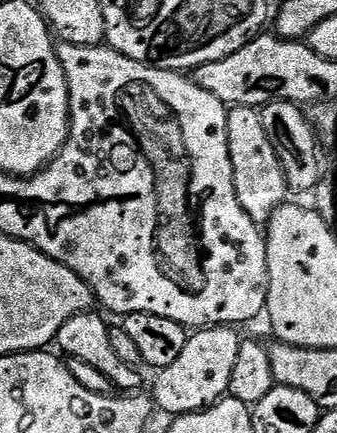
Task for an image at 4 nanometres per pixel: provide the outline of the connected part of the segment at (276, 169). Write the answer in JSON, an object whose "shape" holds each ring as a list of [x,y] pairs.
{"shape":[[[239,105],[229,109],[227,119],[227,139],[229,140],[229,154],[231,167],[235,179],[235,195],[251,215],[251,219],[258,227],[264,226],[271,219],[271,215],[281,205],[286,204],[285,193],[290,192],[289,183],[285,180],[285,171],[279,161],[279,155],[263,127],[260,112],[252,105]]]}

